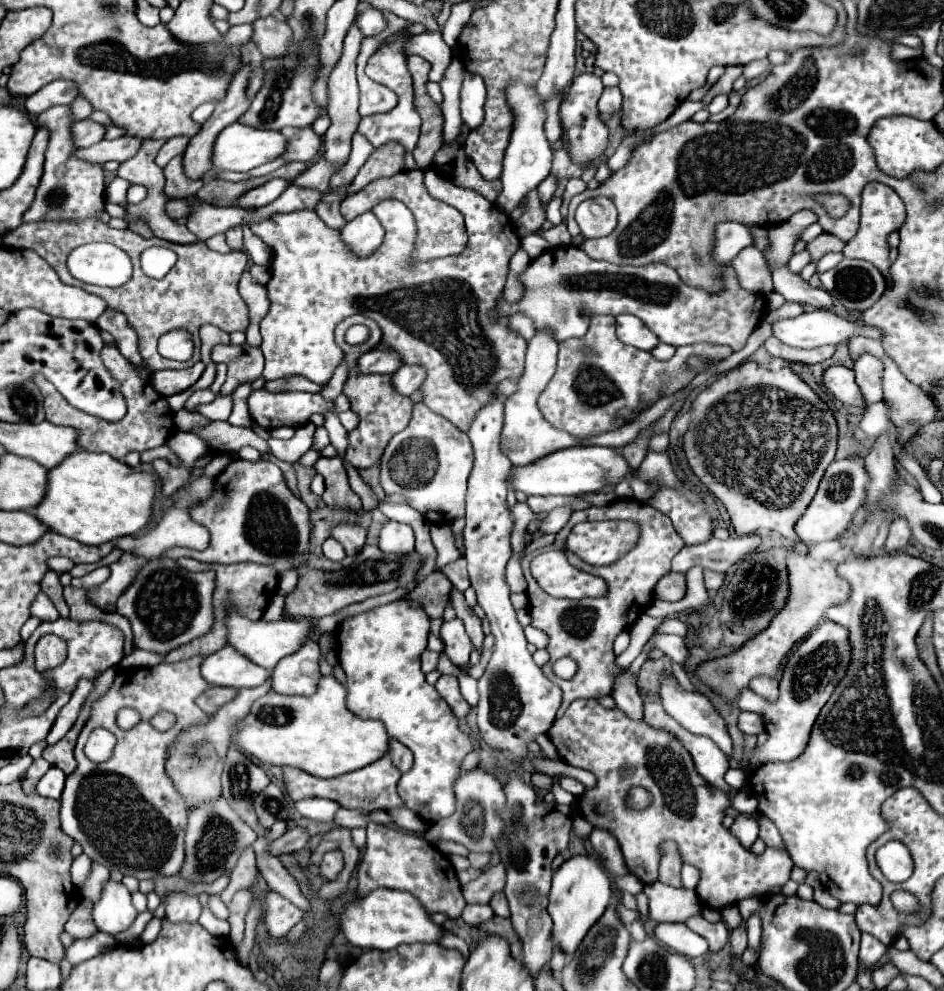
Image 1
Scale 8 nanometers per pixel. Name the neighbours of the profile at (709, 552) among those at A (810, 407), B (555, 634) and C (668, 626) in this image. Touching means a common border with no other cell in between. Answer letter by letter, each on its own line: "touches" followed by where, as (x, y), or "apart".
A: touches (738, 534)
B: touches (674, 556)
C: apart

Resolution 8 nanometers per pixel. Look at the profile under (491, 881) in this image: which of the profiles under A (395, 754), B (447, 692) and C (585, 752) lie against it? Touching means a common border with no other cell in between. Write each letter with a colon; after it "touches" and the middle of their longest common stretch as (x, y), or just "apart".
A: apart
B: apart
C: apart

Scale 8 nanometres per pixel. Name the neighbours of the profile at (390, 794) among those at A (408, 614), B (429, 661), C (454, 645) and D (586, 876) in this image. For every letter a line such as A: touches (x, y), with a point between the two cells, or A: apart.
A: touches (398, 792)
B: apart
C: apart
D: apart

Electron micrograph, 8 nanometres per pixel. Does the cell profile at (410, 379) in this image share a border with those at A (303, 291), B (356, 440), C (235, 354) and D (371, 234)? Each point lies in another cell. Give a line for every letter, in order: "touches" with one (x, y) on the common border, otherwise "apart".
A: touches (418, 365)
B: touches (394, 390)
C: apart
D: apart

